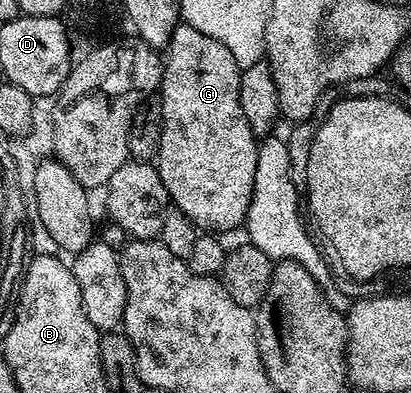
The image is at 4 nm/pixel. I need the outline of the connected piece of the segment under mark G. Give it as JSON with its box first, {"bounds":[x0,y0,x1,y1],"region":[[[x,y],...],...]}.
{"bounds":[157,25,260,233],"region":[[[186,25],[175,28],[167,53],[163,65],[163,85],[157,92],[163,114],[157,166],[168,200],[204,232],[223,233],[219,231],[242,228],[247,222],[253,197],[253,177],[257,173],[260,144],[249,129],[249,121],[245,121],[245,113],[241,113],[240,67],[233,53],[221,41]]]}

